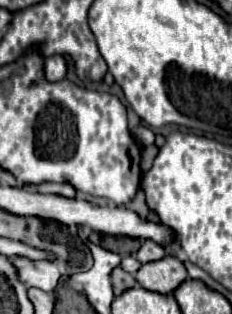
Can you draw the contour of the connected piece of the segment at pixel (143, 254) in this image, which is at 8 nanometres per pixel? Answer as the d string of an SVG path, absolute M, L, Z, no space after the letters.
M151 239L143 241L141 249L137 251L137 259L139 259L141 263L157 261L157 259L163 259L163 257L165 257L165 249L163 249L161 245L157 245L155 241L151 241Z

